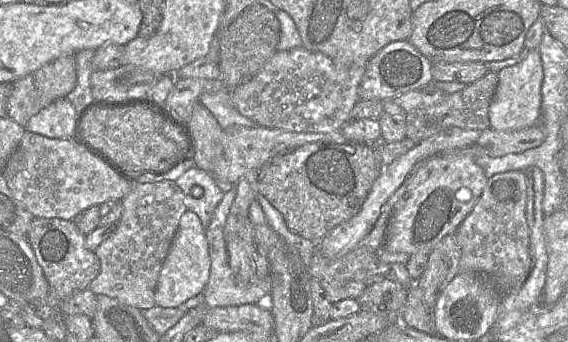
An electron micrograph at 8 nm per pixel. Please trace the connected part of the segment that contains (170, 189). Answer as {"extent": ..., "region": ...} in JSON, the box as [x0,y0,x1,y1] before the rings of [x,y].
{"extent":[58,180,187,319],"region":[[[171,180],[146,182],[145,184],[128,182],[133,183],[133,187],[130,193],[120,201],[123,213],[117,229],[94,251],[100,261],[99,274],[91,281],[88,289],[78,291],[68,298],[58,301],[58,310],[64,316],[79,314],[92,319],[97,306],[96,295],[105,295],[117,299],[140,310],[155,306],[154,294],[162,263],[169,251],[181,216],[187,210],[184,205],[184,195],[176,182]]]}

